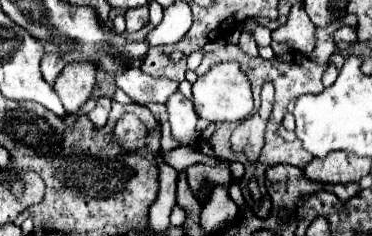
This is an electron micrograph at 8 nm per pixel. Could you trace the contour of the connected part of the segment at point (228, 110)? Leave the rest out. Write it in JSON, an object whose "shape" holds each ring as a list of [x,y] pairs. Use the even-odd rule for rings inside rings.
{"shape":[[[234,61],[218,63],[206,75],[198,77],[198,81],[192,85],[192,93],[194,93],[194,107],[196,107],[198,117],[214,121],[214,123],[218,123],[218,121],[242,121],[252,113],[252,107],[254,107],[250,81],[244,75],[244,71],[240,69],[240,65]]]}

